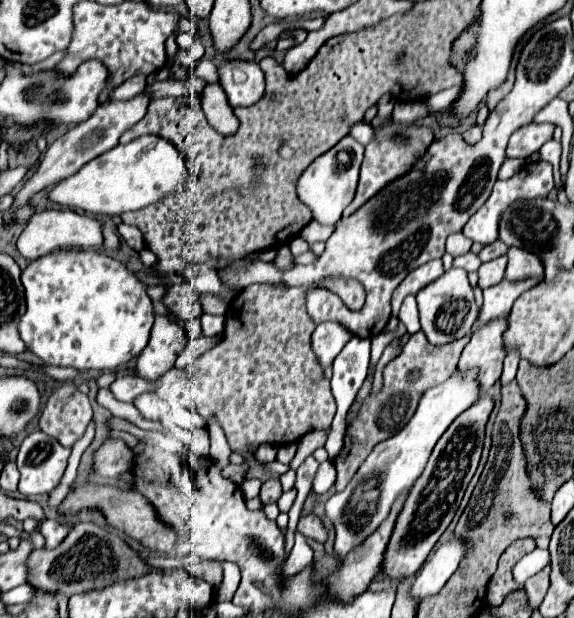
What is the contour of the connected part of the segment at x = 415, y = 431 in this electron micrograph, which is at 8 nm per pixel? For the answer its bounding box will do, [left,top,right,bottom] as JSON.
[325,370,481,558]

